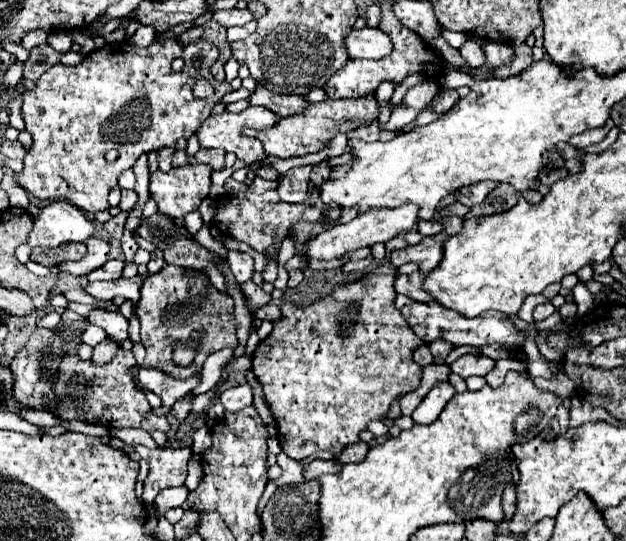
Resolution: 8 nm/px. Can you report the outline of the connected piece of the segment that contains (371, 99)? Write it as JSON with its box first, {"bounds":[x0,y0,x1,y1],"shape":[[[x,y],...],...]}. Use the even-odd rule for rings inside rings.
{"bounds":[246,94,380,158],"shape":[[[368,94],[368,96],[360,96],[360,98],[328,98],[324,102],[316,102],[310,104],[304,112],[282,118],[274,128],[266,130],[266,132],[258,132],[258,130],[246,130],[248,136],[260,138],[264,142],[264,150],[270,156],[278,156],[278,158],[292,158],[292,156],[304,156],[304,154],[312,154],[312,152],[320,152],[326,148],[326,144],[342,132],[350,132],[358,126],[368,126],[372,124],[380,114],[380,106],[376,100],[376,94]]]}

